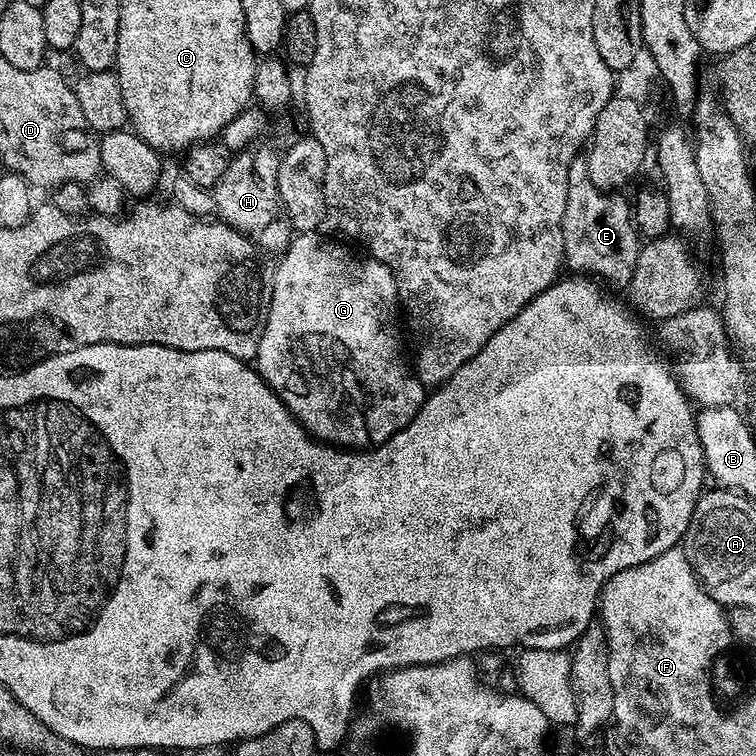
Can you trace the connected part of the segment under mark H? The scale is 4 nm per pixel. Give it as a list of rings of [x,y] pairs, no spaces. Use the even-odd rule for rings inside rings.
[[[255,144],[237,151],[211,193],[214,212],[219,219],[251,237],[261,251],[279,253],[287,248],[292,237],[292,227],[278,194],[279,155],[262,145]]]

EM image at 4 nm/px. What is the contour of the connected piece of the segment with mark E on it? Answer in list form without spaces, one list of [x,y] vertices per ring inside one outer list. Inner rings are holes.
[[[577,158],[568,171],[568,193],[566,194],[566,214],[562,214],[562,246],[564,247],[563,263],[572,267],[576,274],[587,274],[597,281],[608,284],[627,286],[634,274],[634,266],[638,262],[638,254],[642,247],[641,237],[636,231],[634,212],[622,197],[611,191],[594,186],[590,182],[588,161]]]

